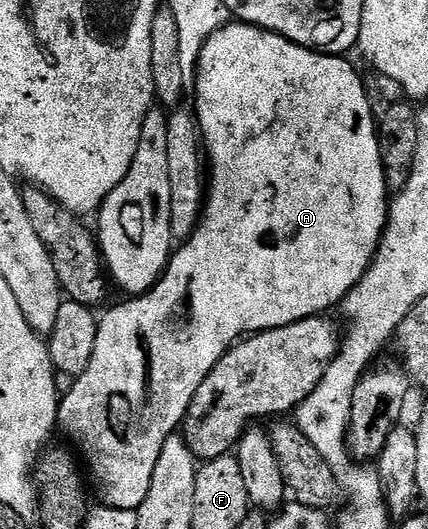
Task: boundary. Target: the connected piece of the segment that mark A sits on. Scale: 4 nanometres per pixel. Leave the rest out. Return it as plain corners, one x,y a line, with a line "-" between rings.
228,24
228,25
225,25
225,26
222,26
222,27
221,27
221,28
220,28
220,30
219,30
219,31
218,31
218,32
216,32
216,33
215,33
215,35
213,35
213,37
211,37
211,38
208,38
208,40
207,40
207,43
206,43
206,44
204,44
204,45
203,45
203,51
202,51
202,53
200,53
200,54
199,54
199,56
198,56
198,59
197,59
197,65
199,65
199,75
197,75
197,76
196,76
196,78
195,78
195,75
194,75
194,78
193,78
193,94
194,94
194,90
195,90
195,102
194,102
194,101
193,101
193,109
194,109
194,112
195,112
195,116
196,116
196,118
198,118
198,120
199,120
199,132
200,132
200,134
202,134
202,135
203,135
203,145
204,145
204,147
205,147
205,154
206,154
206,157
207,157
207,158
208,158
208,159
209,159
209,185
208,185
208,186
207,186
207,187
206,187
206,190
205,190
205,205
204,205
204,208
203,208
203,216
202,216
202,218
200,218
200,220
199,220
199,226
198,226
198,228
196,228
196,230
195,230
195,231
194,231
194,233
192,233
192,234
191,234
191,237
190,237
190,238
188,238
188,239
186,239
186,241
184,241
184,242
183,242
183,243
182,243
182,245
180,245
180,246
183,246
183,247
181,247
181,248
180,248
180,250
179,250
179,247
178,247
178,249
176,249
176,250
175,250
175,251
174,251
174,253
172,253
172,256
171,256
171,261
170,261
170,262
168,262
168,264
167,264
167,268
166,268
166,270
164,270
164,272
163,272
163,274
162,274
162,276
160,276
160,277
159,277
159,281
158,281
158,282
156,282
156,284
155,284
155,287
153,287
153,289
151,289
151,290
148,290
148,291
147,291
147,293
145,293
145,294
141,294
141,295
138,295
138,296
131,296
131,297
128,297
128,298
127,298
127,299
126,299
126,300
123,300
123,301
127,301
127,302
123,302
123,303
121,303
121,304
120,304
120,306
115,306
115,307
113,307
113,308
112,308
112,310
111,310
111,311
109,311
109,312
108,312
108,314
107,314
107,315
105,315
105,316
104,316
104,315
102,315
102,317
100,317
100,318
99,318
99,327
98,327
98,328
97,328
97,344
96,344
96,346
95,346
95,347
94,347
94,348
93,348
93,360
89,360
89,368
85,368
85,372
81,372
81,376
80,376
80,377
79,377
79,378
76,378
76,379
74,379
74,381
72,381
72,382
71,382
71,383
70,383
70,385
71,385
71,391
69,391
69,392
68,392
68,394
67,394
67,391
66,391
66,393
64,393
64,394
63,394
63,395
62,395
62,398
61,398
61,401
60,401
60,403
59,403
59,420
58,420
58,425
59,425
59,426
60,426
60,427
61,427
61,430
64,430
64,432
65,432
65,433
67,433
67,434
68,434
68,436
69,436
69,437
71,437
71,438
75,438
75,442
76,442
76,444
77,444
77,445
79,445
79,450
80,450
80,451
79,451
79,450
78,450
78,453
79,453
79,454
80,454
80,455
81,455
81,458
82,458
82,454
81,454
81,453
83,453
83,458
84,458
84,459
83,459
83,458
82,458
82,461
83,461
83,462
84,462
84,463
85,463
85,470
86,470
86,473
87,473
87,474
88,474
88,475
89,475
89,478
90,478
90,474
89,474
89,473
91,473
91,478
92,478
92,480
93,480
93,481
95,481
95,486
96,486
96,488
97,488
97,489
99,489
99,498
100,498
100,500
101,500
101,501
103,501
103,502
100,502
100,503
102,503
102,505
103,505
103,506
104,506
104,507
107,507
107,508
110,508
110,509
112,509
112,510
133,510
133,511
138,511
138,509
139,509
139,506
140,506
140,504
142,504
142,503
143,503
143,501
144,501
144,500
145,500
145,496
146,496
146,495
147,495
147,494
148,494
148,493
149,493
149,484
150,484
150,483
152,483
152,481
153,481
153,468
157,468
157,460
158,460
158,459
160,459
160,457
161,457
161,450
162,450
162,448
163,448
163,445
164,445
164,444
165,444
165,442
166,442
166,441
167,441
167,440
169,440
169,439
170,439
170,438
171,438
171,435
172,435
172,434
174,434
174,433
176,433
176,431
178,431
178,430
179,430
179,429
180,429
180,427
182,427
182,425
183,425
183,418
184,418
184,416
185,416
185,415
186,415
186,414
187,414
187,409
188,409
188,408
189,408
189,404
190,404
190,403
191,403
191,401
192,401
192,400
193,400
193,396
194,396
194,395
195,395
195,393
196,393
196,392
197,392
197,388
201,388
201,380
205,380
205,376
209,376
209,372
213,372
213,368
214,368
214,367
215,367
215,365
216,365
216,364
218,364
218,363
219,363
219,362
220,362
220,360
221,360
221,359
223,359
223,358
224,358
224,356
225,356
225,355
226,355
226,354
227,354
227,352
228,352
228,350
230,350
230,349
231,349
231,347
232,347
232,346
234,346
234,345
235,345
235,343
236,343
236,342
238,342
238,341
240,341
240,339
242,339
242,338
243,338
243,337
244,337
244,336
250,336
250,335
253,335
253,334
260,334
260,332
261,332
261,331
263,331
263,330
272,330
272,329
273,329
273,328
281,328
281,327
282,327
282,326
288,326
288,325
289,325
289,324
293,324
293,323
294,323
294,322
300,322
300,321
301,321
301,320
305,320
305,319
306,319
306,318
313,318
313,317
316,317
316,316
319,316
319,315
322,315
322,314
323,314
323,313
324,313
324,312
327,312
327,309
329,309
329,308
330,308
330,306
335,306
335,307
338,307
338,306
339,306
339,305
340,305
340,303
342,303
342,301
343,301
343,297
345,297
345,295
347,295
347,293
349,293
349,291
351,291
351,290
352,290
352,289
353,289
353,287
355,287
355,285
356,285
356,284
357,284
357,283
359,283
359,281
361,281
361,280
362,280
362,279
363,279
363,277
364,277
364,276
365,276
365,272
366,272
366,271
367,271
367,270
368,270
368,268
369,268
369,267
371,267
371,261
373,261
373,260
374,260
374,259
375,259
375,253
376,253
376,252
377,252
377,248
378,248
378,247
379,247
379,242
380,242
380,241
381,241
381,239
383,239
383,229
385,229
385,228
386,228
386,227
387,227
387,211
388,211
388,209
389,209
389,191
388,191
388,188
387,188
387,181
386,181
386,180
385,180
385,172
384,172
384,171
383,171
383,161
382,161
382,160
381,160
381,148
380,148
380,147
379,147
379,136
378,136
378,133
377,133
377,114
374,114
374,112
373,112
373,111
371,111
371,98
370,98
370,96
369,96
369,95
367,95
367,90
366,90
366,88
365,88
365,87
363,87
363,82
362,82
362,80
361,80
361,79
359,79
359,74
358,74
358,72
357,72
357,71
355,71
355,70
354,70
354,68
353,68
353,67
351,67
351,66
350,66
350,64
349,64
349,63
347,63
347,62
346,62
346,61
347,61
347,60
348,60
348,59
347,59
347,58
346,58
346,57
343,57
343,56
336,56
336,55
333,55
333,54
320,54
320,53
319,53
319,51
317,51
317,50
306,50
306,48
305,48
305,47
304,47
304,46
298,46
298,45
297,45
297,43
295,43
295,42
290,42
290,41
289,41
289,40
288,40
288,39
287,39
287,38
283,38
283,37
281,37
281,35
279,35
279,34
274,34
274,33
273,33
273,31
271,31
271,30
262,30
262,29
261,29
261,28
260,28
260,26
248,26
248,25
246,25
246,24

